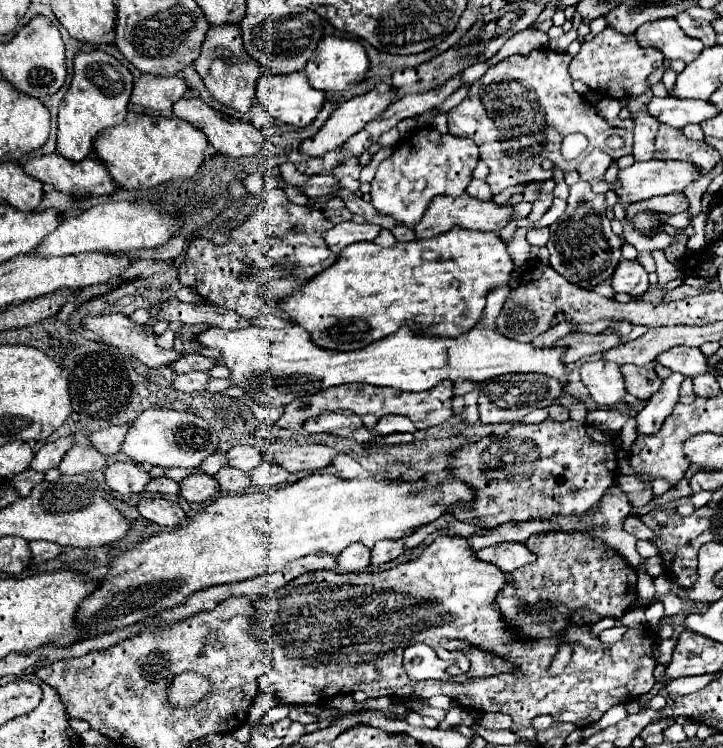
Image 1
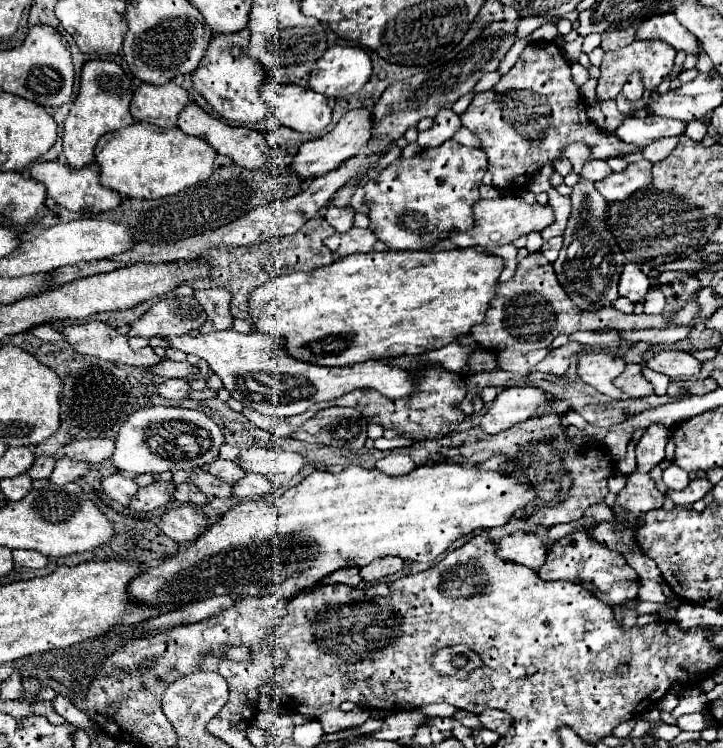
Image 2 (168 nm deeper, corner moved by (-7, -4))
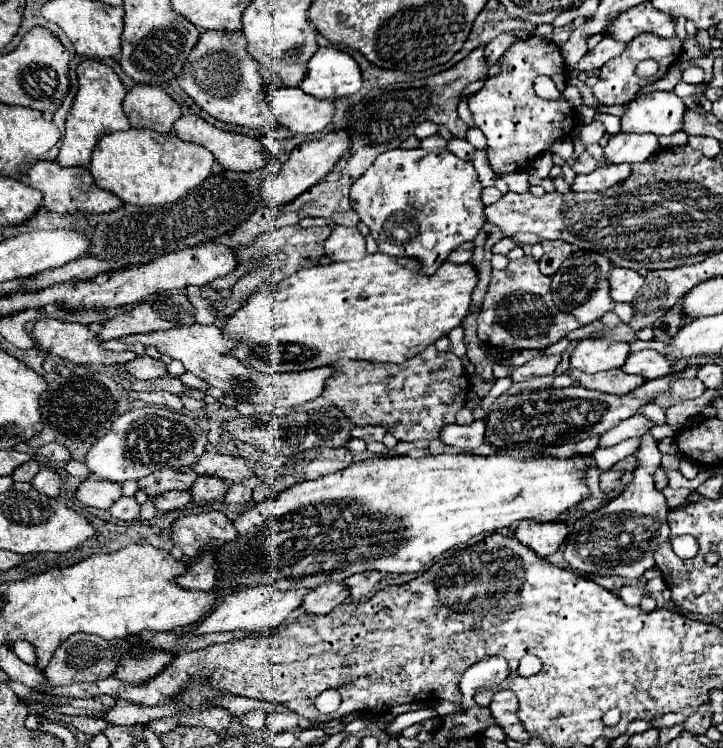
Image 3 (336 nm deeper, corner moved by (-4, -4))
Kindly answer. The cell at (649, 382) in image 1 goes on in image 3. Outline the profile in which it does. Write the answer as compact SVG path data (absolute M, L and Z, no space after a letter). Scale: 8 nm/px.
M570 368L566 374L572 376L582 388L600 390L600 392L606 392L606 394L628 394L636 386L644 384L644 378L630 376L622 370L606 370L606 372L600 372L600 374L586 374L586 372Z

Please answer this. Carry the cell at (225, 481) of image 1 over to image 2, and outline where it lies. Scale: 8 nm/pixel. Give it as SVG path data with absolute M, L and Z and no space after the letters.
M197 470L197 476L193 480L195 486L199 486L199 490L207 496L219 496L219 498L231 498L235 496L233 494L233 486L227 484L225 480L209 474L209 472L203 472L203 470Z

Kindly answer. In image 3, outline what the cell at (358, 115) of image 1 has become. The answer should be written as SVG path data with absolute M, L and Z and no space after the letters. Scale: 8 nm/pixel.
M344 130L342 132L330 132L330 134L324 134L322 138L302 142L300 146L296 146L290 152L288 162L282 168L276 174L268 176L260 184L262 202L270 208L292 202L296 196L300 196L308 188L312 188L316 182L320 182L328 174L328 168L332 168L332 164L336 164L336 160L340 160L340 156L344 156L344 148L348 148L348 136L344 136Z

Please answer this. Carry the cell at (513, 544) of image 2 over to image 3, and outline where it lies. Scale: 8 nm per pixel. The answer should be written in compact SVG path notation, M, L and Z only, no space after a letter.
M522 520L516 532L516 540L524 542L538 556L546 558L554 554L566 540L568 528L564 522L544 522L544 520Z

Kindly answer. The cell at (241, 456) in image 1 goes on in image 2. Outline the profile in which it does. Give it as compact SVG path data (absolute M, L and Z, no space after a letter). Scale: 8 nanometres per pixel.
M215 462L215 464L209 466L209 472L215 474L215 476L219 476L219 478L223 478L223 480L227 480L229 484L235 484L237 480L241 480L241 478L247 474L247 472L245 472L239 464L235 464L235 462Z

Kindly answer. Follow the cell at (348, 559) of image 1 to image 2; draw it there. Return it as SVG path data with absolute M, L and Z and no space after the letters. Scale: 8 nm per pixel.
M347 566L347 568L341 568L337 572L331 572L327 578L321 580L323 584L335 584L335 582L341 582L341 584L349 584L349 586L363 586L363 576L359 574L359 568L357 566Z

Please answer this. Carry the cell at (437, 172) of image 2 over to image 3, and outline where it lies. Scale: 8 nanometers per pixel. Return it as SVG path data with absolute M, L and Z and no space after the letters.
M394 148L380 154L354 182L350 204L370 228L380 252L416 258L422 262L420 274L432 276L450 252L474 240L486 222L480 194L482 184L472 162L464 162L448 150L428 152L416 160L416 150Z

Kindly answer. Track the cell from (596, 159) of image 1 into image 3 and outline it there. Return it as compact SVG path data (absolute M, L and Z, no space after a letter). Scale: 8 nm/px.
M582 152L578 158L576 158L576 162L572 164L572 170L576 172L576 174L590 174L590 172L594 172L598 168L598 160L594 160L594 156L590 154L590 152Z

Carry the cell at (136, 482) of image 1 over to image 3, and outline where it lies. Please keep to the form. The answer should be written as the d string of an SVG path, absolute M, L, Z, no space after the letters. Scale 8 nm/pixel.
M88 476L74 492L74 498L78 502L100 510L108 510L120 496L120 484L96 480L96 476Z

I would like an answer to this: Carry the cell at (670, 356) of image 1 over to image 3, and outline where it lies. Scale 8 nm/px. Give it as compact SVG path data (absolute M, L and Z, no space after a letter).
M640 350L640 352L630 352L628 360L624 362L622 370L628 374L638 374L646 380L668 376L672 364L664 360L664 356L656 350Z

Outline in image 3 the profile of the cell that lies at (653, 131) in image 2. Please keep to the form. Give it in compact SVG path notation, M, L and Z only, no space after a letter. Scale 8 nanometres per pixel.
M614 134L604 146L604 158L608 164L636 164L654 156L656 150L660 150L658 136Z

